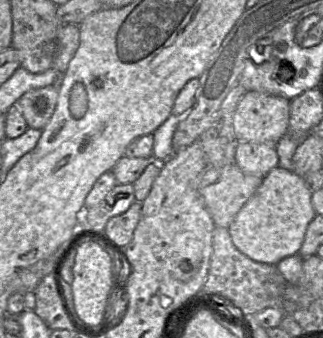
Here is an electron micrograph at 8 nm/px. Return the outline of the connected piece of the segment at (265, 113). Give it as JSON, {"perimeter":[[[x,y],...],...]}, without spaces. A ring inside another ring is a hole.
{"perimeter":[[[247,91],[233,118],[237,140],[276,145],[288,133],[290,101],[282,96]]]}

